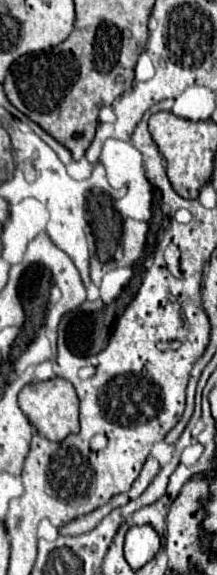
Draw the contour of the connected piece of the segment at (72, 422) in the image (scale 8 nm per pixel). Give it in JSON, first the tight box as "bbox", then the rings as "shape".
{"bbox":[19,378,79,442],"shape":[[[51,378],[45,382],[31,382],[21,388],[19,392],[19,408],[29,418],[33,428],[49,440],[61,442],[69,434],[79,432],[79,398],[75,388],[65,378]]]}

